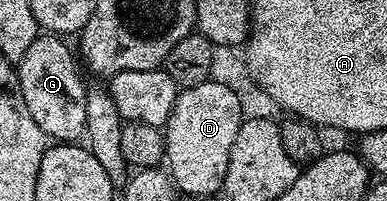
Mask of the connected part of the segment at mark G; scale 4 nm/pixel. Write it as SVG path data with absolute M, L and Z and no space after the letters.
M49 33L36 36L18 60L17 82L30 116L43 133L52 140L73 143L80 140L86 132L87 87L83 85L73 55L64 43L66 42L62 38Z

